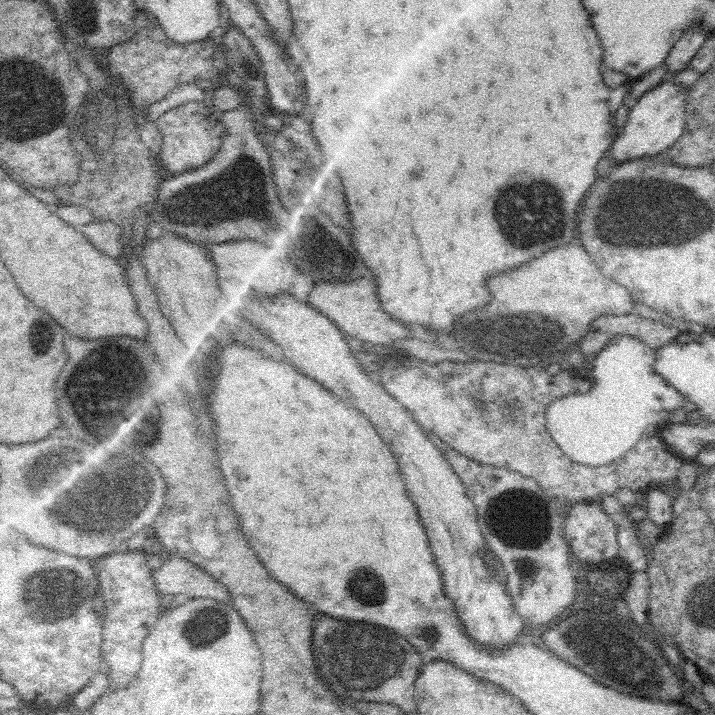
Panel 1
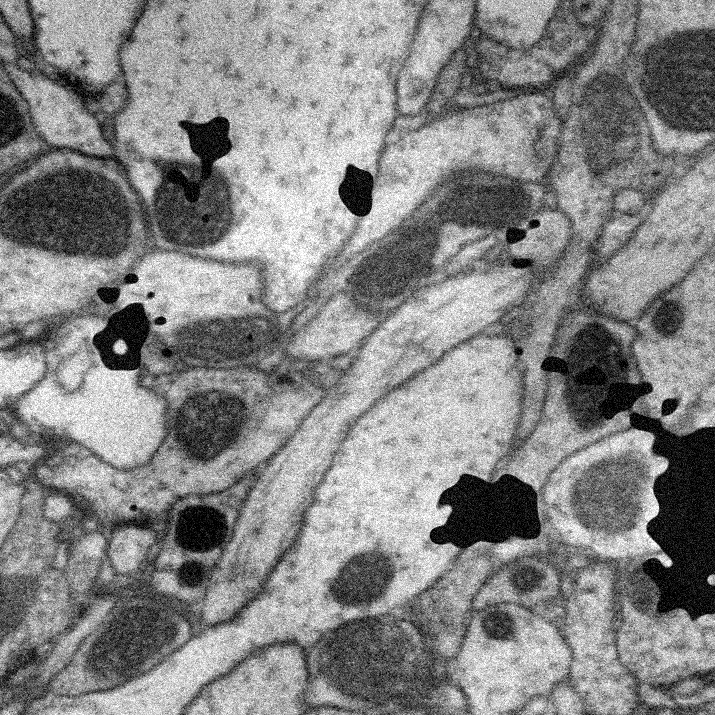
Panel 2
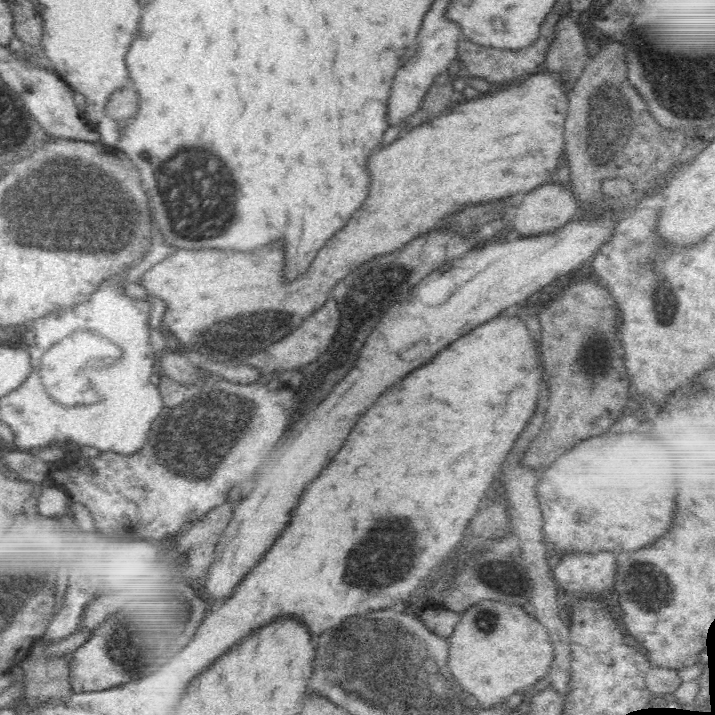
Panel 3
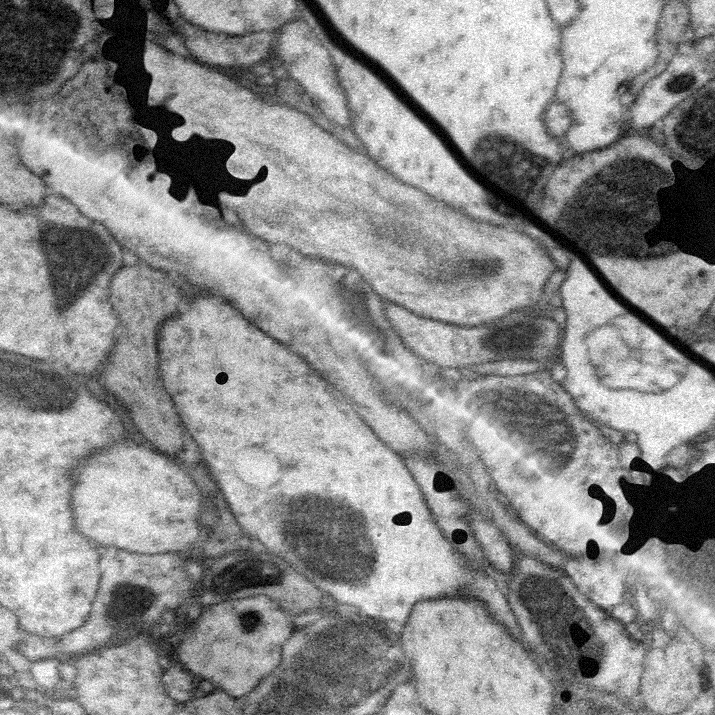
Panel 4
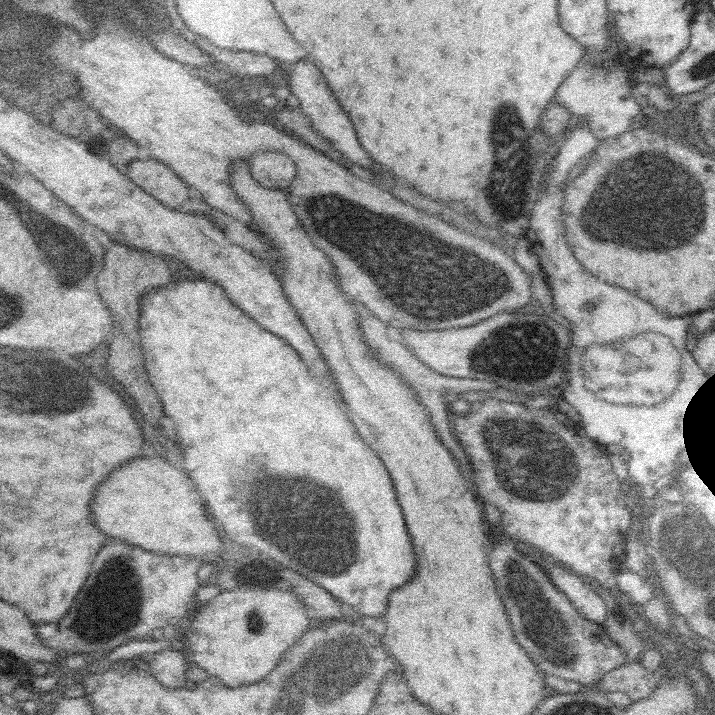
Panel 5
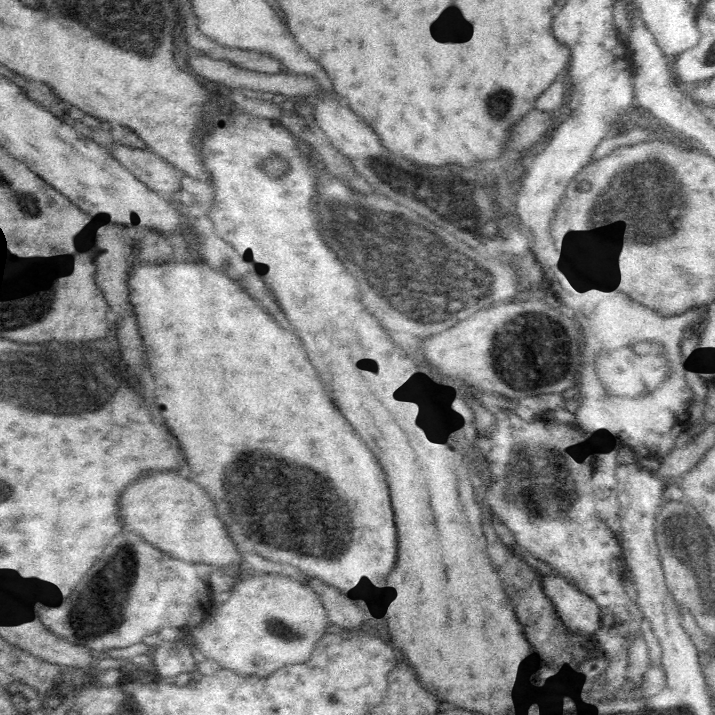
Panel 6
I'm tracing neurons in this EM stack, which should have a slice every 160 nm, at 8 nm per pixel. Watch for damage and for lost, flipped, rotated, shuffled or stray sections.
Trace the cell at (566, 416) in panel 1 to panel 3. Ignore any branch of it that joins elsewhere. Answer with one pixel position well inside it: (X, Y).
(92, 364)

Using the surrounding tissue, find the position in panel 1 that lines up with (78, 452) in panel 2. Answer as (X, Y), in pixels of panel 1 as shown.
(641, 446)

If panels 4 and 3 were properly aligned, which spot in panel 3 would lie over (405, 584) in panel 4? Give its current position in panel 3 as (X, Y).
(320, 585)

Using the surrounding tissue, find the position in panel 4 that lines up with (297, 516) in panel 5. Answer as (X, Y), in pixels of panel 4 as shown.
(307, 517)

